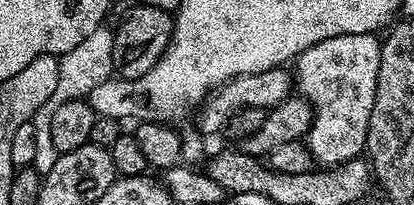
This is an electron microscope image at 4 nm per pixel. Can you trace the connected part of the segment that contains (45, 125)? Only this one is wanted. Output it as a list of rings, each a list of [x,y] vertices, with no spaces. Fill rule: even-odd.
[[[101,25],[94,32],[90,33],[81,45],[68,50],[64,55],[59,56],[59,79],[57,88],[50,97],[50,101],[40,106],[34,113],[31,123],[35,129],[35,161],[33,167],[41,175],[47,172],[48,161],[56,159],[60,152],[54,145],[54,137],[51,132],[51,122],[54,119],[55,110],[66,101],[85,98],[90,92],[106,82],[109,82],[114,75],[113,65],[113,37],[115,32],[106,25]]]

